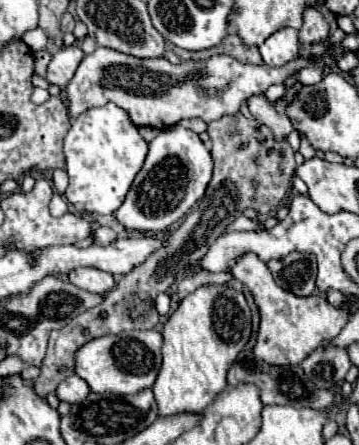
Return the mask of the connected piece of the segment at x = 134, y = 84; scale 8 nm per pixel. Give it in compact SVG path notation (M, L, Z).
M98 47L92 55L86 55L76 75L66 87L68 113L76 119L80 113L92 107L102 107L114 101L120 109L126 109L130 121L138 127L170 129L182 119L200 117L210 123L222 115L238 113L240 105L252 95L264 95L270 85L282 85L290 75L308 65L308 59L296 57L282 67L240 63L228 55L214 55L206 61L180 61L172 65L164 57L138 59L126 53Z

